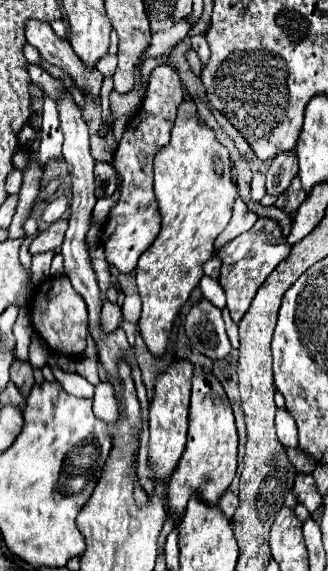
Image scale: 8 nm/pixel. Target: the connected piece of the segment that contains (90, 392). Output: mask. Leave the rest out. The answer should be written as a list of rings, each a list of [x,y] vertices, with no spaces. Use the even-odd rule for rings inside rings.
[[[48,356],[48,366],[52,368],[52,372],[54,372],[54,376],[56,376],[56,382],[58,382],[68,394],[78,396],[78,398],[92,398],[92,396],[94,396],[94,386],[92,386],[86,378],[82,378],[80,374],[62,372],[60,366],[58,366],[58,362],[56,362],[52,356]]]

